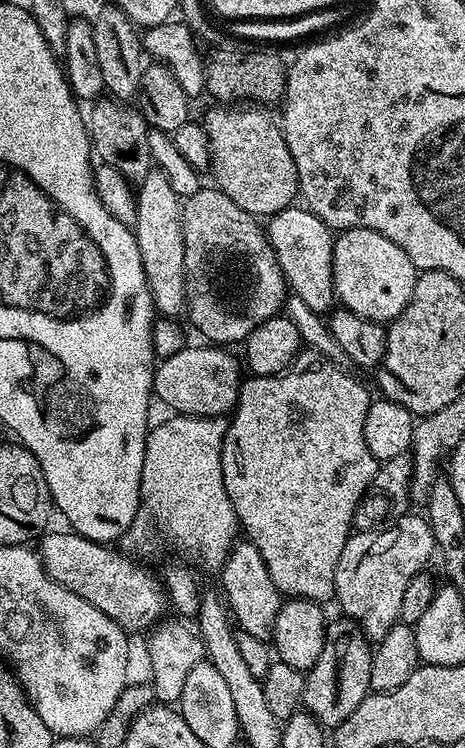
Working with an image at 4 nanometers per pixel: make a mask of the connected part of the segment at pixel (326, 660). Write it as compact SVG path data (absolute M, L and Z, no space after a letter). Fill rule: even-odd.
M339 618L324 629L324 649L318 662L309 668L304 678L303 707L316 717L325 729L335 730L363 702L371 689L370 662L373 645L355 620Z

